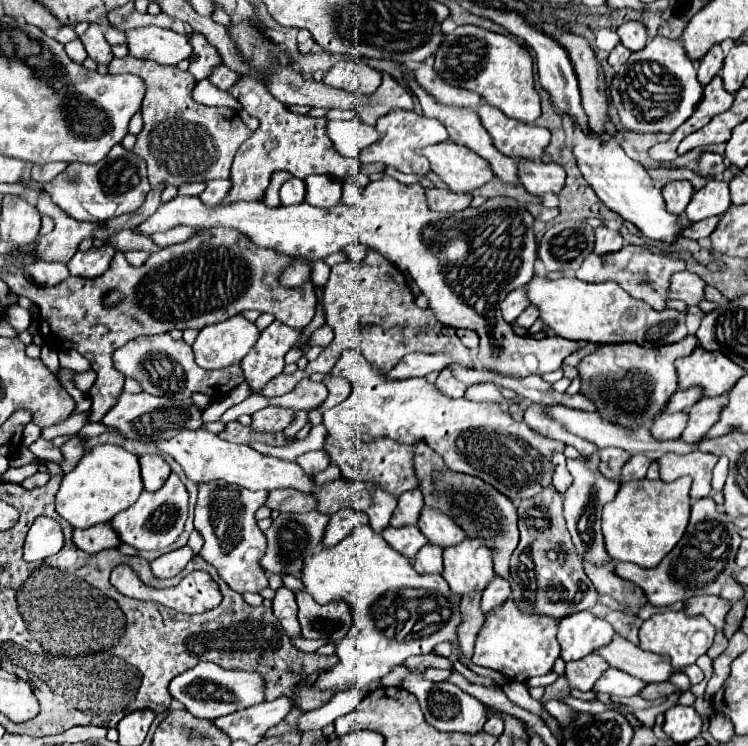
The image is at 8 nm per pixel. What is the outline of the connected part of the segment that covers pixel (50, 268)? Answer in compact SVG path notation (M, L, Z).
M39 261L39 263L31 263L31 267L27 267L25 277L35 281L35 283L39 283L39 285L51 287L51 285L57 285L63 279L67 279L69 277L69 269L63 263Z

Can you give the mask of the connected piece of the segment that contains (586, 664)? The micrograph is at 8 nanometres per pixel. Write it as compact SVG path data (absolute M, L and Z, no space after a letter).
M595 653L585 655L583 659L577 661L569 661L565 667L565 677L569 681L571 689L579 689L579 691L591 691L593 683L599 679L599 675L609 669L607 661Z

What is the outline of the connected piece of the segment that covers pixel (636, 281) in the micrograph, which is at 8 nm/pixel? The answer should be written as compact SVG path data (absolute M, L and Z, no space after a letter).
M623 245L619 251L611 255L595 255L591 253L583 265L577 269L577 279L585 283L601 283L601 281L615 281L619 283L631 297L645 301L655 311L667 309L667 291L671 283L671 275L685 269L685 261L679 257L663 255L663 253L651 253L647 247L641 245Z

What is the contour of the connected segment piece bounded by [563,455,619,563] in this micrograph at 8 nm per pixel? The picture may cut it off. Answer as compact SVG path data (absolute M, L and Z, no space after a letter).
M585 455L577 459L567 459L567 469L573 475L573 483L563 493L563 513L567 519L567 529L573 535L573 543L581 559L589 559L593 563L605 563L609 555L605 551L605 543L601 535L601 511L605 503L615 499L619 483L615 483L615 479L603 479L599 471L589 471L591 467Z

